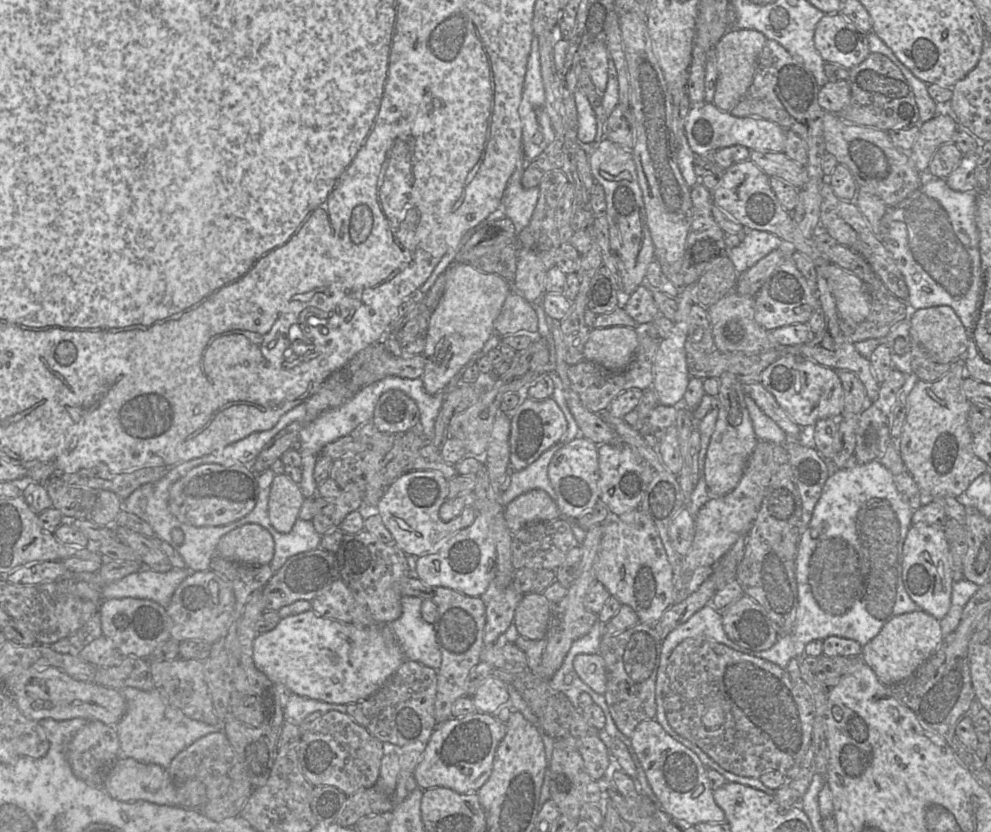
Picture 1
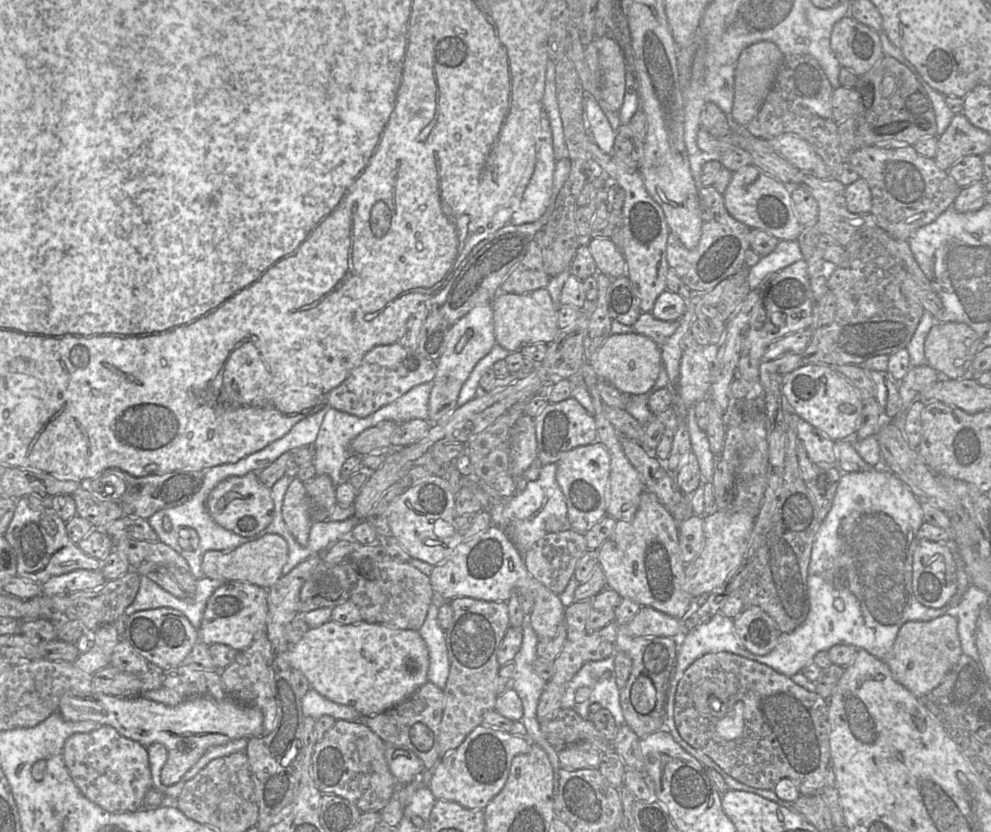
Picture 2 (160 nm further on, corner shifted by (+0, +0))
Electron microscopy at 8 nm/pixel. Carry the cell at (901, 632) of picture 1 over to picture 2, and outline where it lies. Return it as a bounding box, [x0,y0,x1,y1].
[882,615,963,697]

